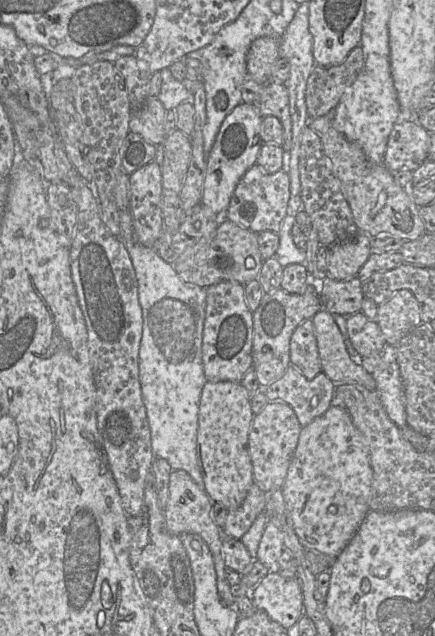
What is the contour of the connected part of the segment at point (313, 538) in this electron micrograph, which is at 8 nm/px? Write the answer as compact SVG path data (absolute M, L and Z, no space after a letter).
M331 405L323 415L302 427L282 486L284 502L301 544L307 550L337 557L370 511L372 482L373 470L367 444L344 406Z

